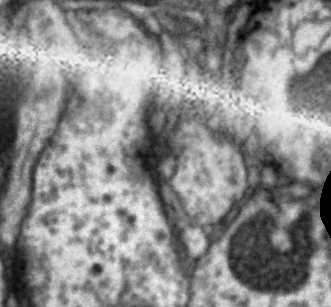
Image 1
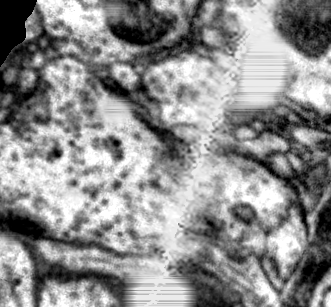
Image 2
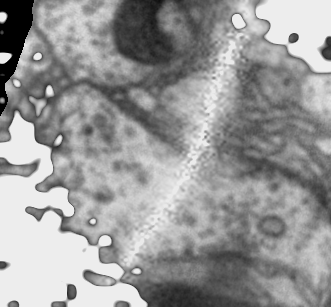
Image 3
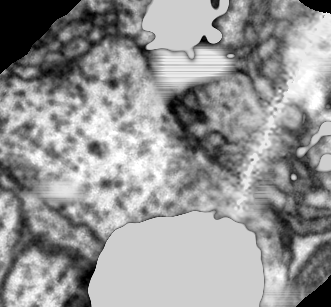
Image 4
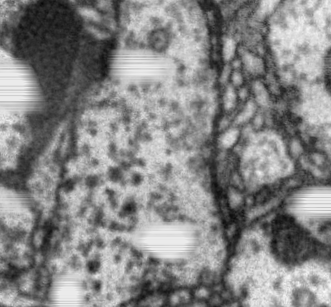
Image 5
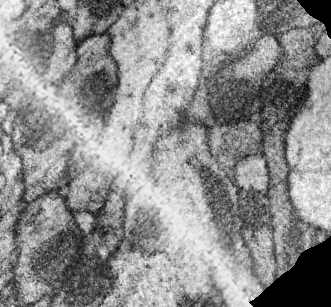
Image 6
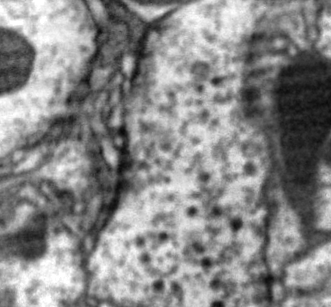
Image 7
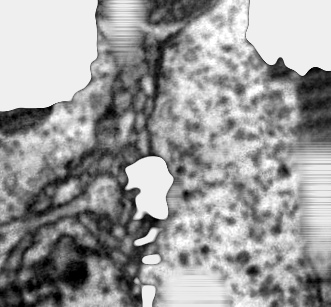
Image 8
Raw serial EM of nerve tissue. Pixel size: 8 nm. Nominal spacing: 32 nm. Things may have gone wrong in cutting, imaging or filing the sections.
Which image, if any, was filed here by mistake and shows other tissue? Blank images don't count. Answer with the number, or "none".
6

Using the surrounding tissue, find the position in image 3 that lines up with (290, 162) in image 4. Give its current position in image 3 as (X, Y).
(293, 125)

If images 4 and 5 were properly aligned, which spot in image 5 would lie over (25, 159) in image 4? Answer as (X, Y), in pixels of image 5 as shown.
(69, 243)

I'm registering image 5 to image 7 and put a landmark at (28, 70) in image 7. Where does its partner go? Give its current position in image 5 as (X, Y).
(327, 74)

